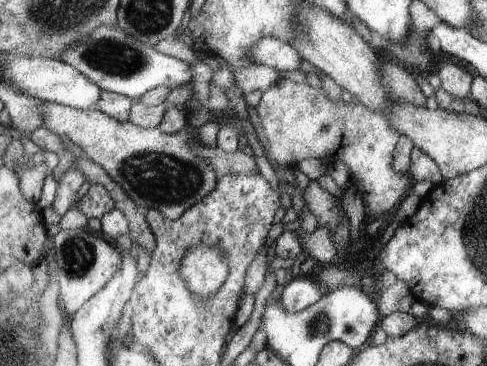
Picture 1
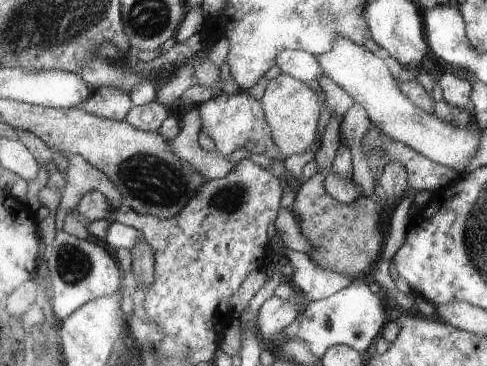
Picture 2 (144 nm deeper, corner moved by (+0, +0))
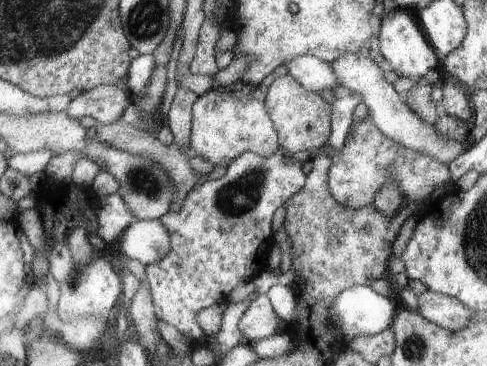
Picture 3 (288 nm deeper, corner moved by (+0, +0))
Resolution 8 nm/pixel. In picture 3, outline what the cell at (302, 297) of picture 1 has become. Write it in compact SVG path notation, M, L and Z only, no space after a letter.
M265 294L257 296L251 302L251 306L239 318L237 328L239 328L241 336L243 336L243 342L247 342L247 344L277 334L279 318L271 310L271 304L269 304L269 300L267 300Z

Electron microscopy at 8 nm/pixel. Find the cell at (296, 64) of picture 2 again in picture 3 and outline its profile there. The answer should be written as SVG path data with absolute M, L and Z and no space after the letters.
M299 56L285 64L287 74L295 78L303 88L309 92L323 92L323 90L335 90L339 86L339 78L335 76L335 70L329 62L313 58L313 56Z

